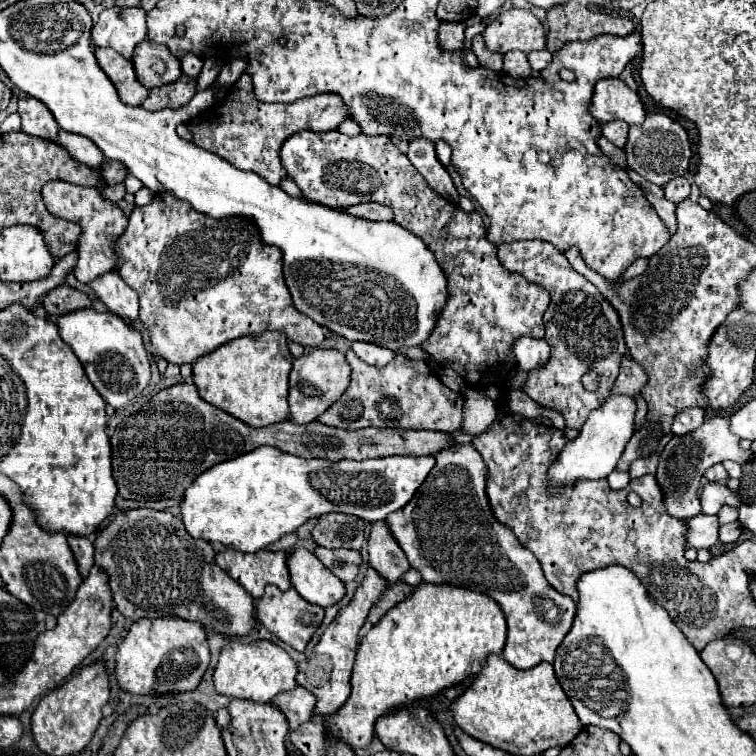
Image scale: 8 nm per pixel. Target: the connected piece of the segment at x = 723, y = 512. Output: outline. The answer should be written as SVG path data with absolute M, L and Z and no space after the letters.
M723 506L723 508L719 510L717 518L719 518L721 524L729 524L729 522L735 522L735 520L739 518L739 512L737 512L737 508L733 508L733 506Z

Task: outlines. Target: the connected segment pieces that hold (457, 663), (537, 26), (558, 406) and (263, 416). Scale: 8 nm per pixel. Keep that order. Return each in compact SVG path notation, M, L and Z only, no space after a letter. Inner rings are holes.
M421 582L411 596L395 604L385 616L365 634L357 648L353 664L353 690L343 708L325 718L329 734L337 740L347 742L353 748L367 748L373 734L375 720L395 706L413 702L417 698L427 698L437 694L441 688L461 682L469 674L477 674L487 654L497 654L503 650L507 638L507 622L499 604L475 590L459 588L451 584L429 584Z
M505 10L483 32L485 44L491 52L521 50L525 54L545 48L545 30L529 10Z
M525 240L525 242L511 242L511 244L501 244L497 250L499 262L505 266L505 270L509 272L517 272L523 278L527 278L533 284L539 284L541 288L545 288L551 296L551 304L545 312L545 340L551 346L551 358L545 366L535 368L529 372L529 378L523 386L523 390L541 406L553 408L557 412L561 412L565 416L565 422L569 428L581 430L581 426L585 424L587 416L591 410L599 408L605 398L611 394L611 386L617 378L619 372L619 360L623 358L623 354L627 352L625 348L625 340L623 340L623 330L619 324L619 316L615 312L615 308L611 304L607 304L607 300L603 300L603 296L599 296L599 290L581 274L577 274L571 264L567 262L567 258L553 248L553 244L547 244L543 240ZM589 370L595 370L599 374L599 388L597 392L587 392L581 384L581 376Z
M267 330L255 336L235 338L201 356L193 364L193 382L205 402L225 410L251 428L263 428L289 420L287 384L291 362L293 358L285 346L283 332Z

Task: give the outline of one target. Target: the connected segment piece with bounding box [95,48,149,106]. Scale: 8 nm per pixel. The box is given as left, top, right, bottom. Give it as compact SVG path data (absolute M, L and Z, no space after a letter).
M95 48L95 56L97 56L97 62L103 68L103 72L109 76L109 80L117 88L121 102L129 104L129 106L141 106L143 100L147 98L149 90L143 84L139 84L133 64L129 60L123 60L111 48L103 48L103 50Z

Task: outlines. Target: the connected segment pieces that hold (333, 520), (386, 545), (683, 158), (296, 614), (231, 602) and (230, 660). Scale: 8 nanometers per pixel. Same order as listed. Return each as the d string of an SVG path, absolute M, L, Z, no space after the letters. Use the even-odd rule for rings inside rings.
M325 514L313 528L313 540L323 548L361 550L365 540L365 522L349 514Z
M373 522L371 524L371 532L369 532L369 564L379 570L379 574L383 578L387 578L389 582L397 582L401 580L401 574L405 574L409 570L409 562L405 552L401 550L401 546L397 544L397 540L393 538L387 522Z
M647 114L643 124L629 126L627 144L623 150L627 156L627 166L657 186L667 184L671 178L683 176L691 158L691 146L685 128L663 114Z
M269 584L265 588L265 594L261 596L261 600L257 602L257 618L279 640L283 640L285 644L289 644L295 650L303 652L305 646L307 646L307 642L311 640L313 632L319 628L319 624L323 620L323 608L315 606L315 604L309 604L293 588L289 588L287 592L281 592L279 588L275 588L275 586Z
M137 508L137 510L115 514L111 522L97 534L95 562L107 568L115 608L127 620L177 616L183 620L199 622L201 626L223 636L247 636L257 624L255 606L253 606L253 598L249 596L249 592L243 590L239 582L227 576L221 568L217 568L215 552L211 544L207 540L191 538L187 530L183 528L181 518L169 512Z
M263 640L257 644L239 644L239 642L227 644L221 650L213 680L215 680L215 690L223 696L265 704L279 692L293 690L297 686L295 676L297 676L295 660L277 644Z

